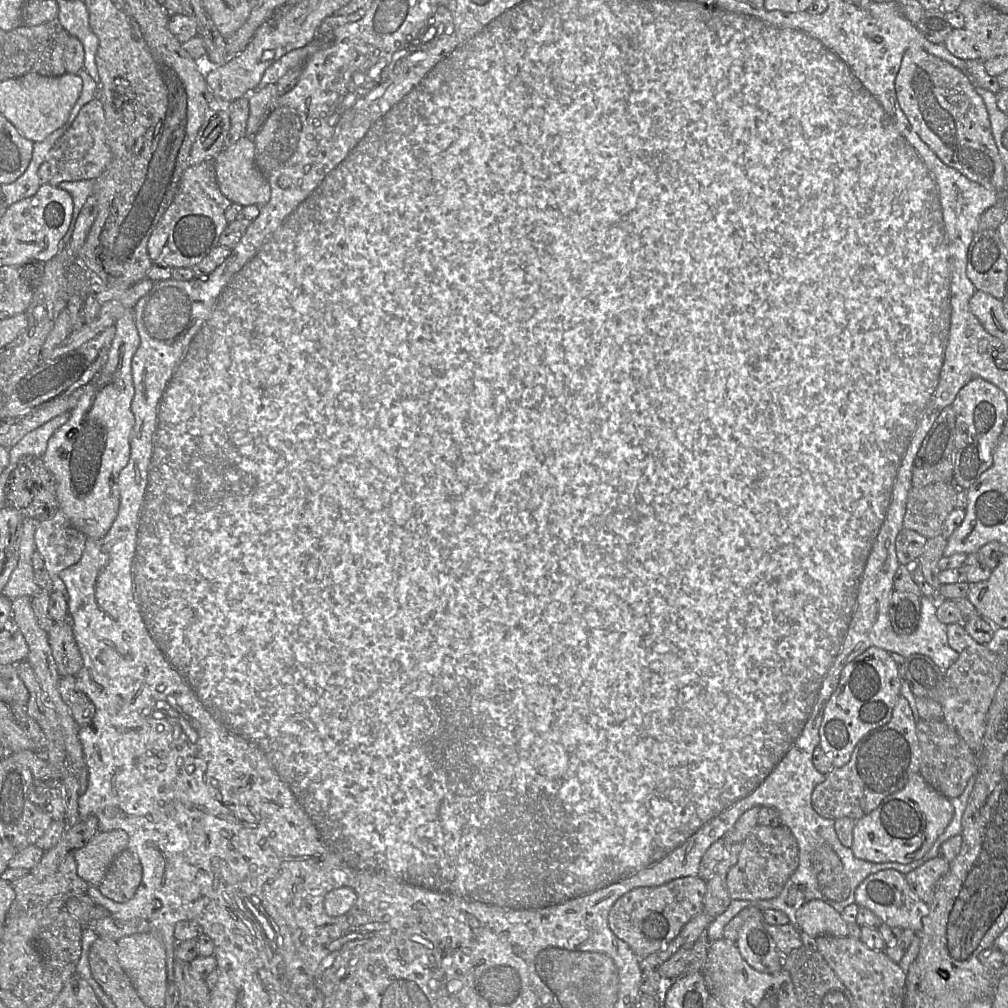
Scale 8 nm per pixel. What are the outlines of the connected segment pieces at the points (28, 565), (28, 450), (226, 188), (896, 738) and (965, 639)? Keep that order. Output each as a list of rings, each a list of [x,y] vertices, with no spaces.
[[[24,519],[18,563],[1,594],[10,600],[19,597],[32,599],[42,590],[35,581],[32,567],[37,522],[39,521]]]
[[[63,412],[24,435],[15,445],[8,449],[9,464],[1,475],[9,477],[23,456],[34,455],[42,457],[48,440],[68,419],[69,412]]]
[[[243,137],[215,157],[216,178],[220,191],[232,203],[244,206],[267,204],[271,197],[269,180],[258,169],[255,161],[253,137]]]
[[[900,695],[890,721],[864,736],[855,746],[850,761],[841,767],[833,768],[826,775],[825,781],[815,787],[812,793],[814,810],[827,819],[848,817],[858,820],[877,808],[886,797],[903,789],[912,775],[920,774],[921,748],[916,733],[916,723],[917,720],[908,701]]]
[[[948,624],[947,637],[949,646],[959,657],[944,672],[943,695],[939,702],[943,709],[943,720],[978,755],[983,746],[988,710],[1004,673],[998,668],[998,654],[988,649],[985,644],[979,644],[972,639],[962,624]]]

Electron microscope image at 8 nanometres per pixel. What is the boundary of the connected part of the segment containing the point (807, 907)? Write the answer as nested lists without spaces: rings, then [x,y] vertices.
[[[822,900],[805,902],[797,911],[797,928],[809,936],[848,936],[847,923],[840,913]]]

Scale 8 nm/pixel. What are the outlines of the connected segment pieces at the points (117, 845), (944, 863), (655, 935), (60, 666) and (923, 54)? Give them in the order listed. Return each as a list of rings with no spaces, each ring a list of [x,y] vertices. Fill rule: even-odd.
[[[123,830],[98,832],[75,852],[78,876],[89,886],[98,887],[111,863],[127,846],[128,834]]]
[[[938,855],[906,874],[905,878],[916,895],[925,903],[930,904],[938,882],[948,869],[949,862]]]
[[[699,876],[681,877],[657,887],[638,887],[621,896],[608,914],[612,932],[644,958],[662,949],[697,914],[703,912],[707,881]]]
[[[70,621],[55,622],[48,638],[59,675],[76,677],[83,661]]]
[[[912,45],[903,54],[895,92],[913,130],[943,163],[989,190],[1004,193],[1005,169],[992,135],[989,115],[965,73],[929,54],[920,45]]]

